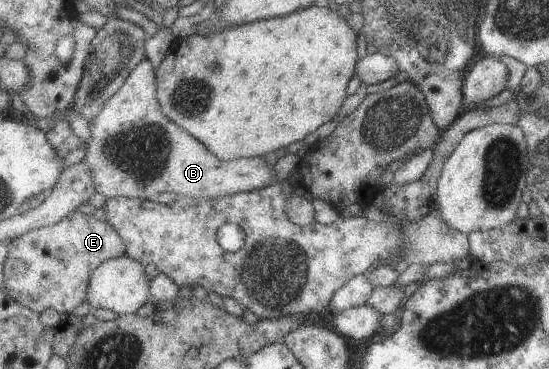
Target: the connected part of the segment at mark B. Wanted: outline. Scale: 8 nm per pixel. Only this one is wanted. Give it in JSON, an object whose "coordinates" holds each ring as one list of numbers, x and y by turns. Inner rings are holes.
{"coordinates":[[145,58,129,73,123,86,105,101,101,112,90,122,91,134,84,140,87,152,83,162,92,172,96,192,107,198,127,197,139,200,151,200,163,192,175,192,179,197,216,199,259,190,276,182,273,166,264,157,243,157,232,161,217,158,194,136,189,136,183,128,179,128,161,112,156,92,153,64]]}

